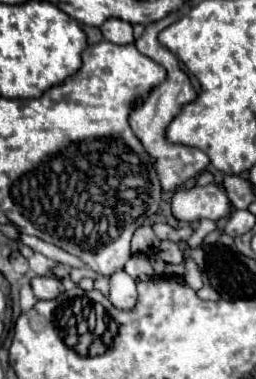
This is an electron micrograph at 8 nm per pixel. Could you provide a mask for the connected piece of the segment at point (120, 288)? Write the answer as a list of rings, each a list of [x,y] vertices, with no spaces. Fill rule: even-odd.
[[[119,271],[115,273],[111,279],[111,295],[109,295],[109,301],[119,309],[119,311],[131,311],[135,307],[135,301],[137,301],[137,287],[135,287],[135,281],[125,273],[125,271]]]

